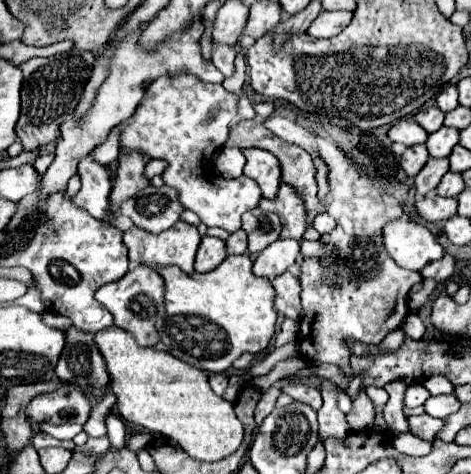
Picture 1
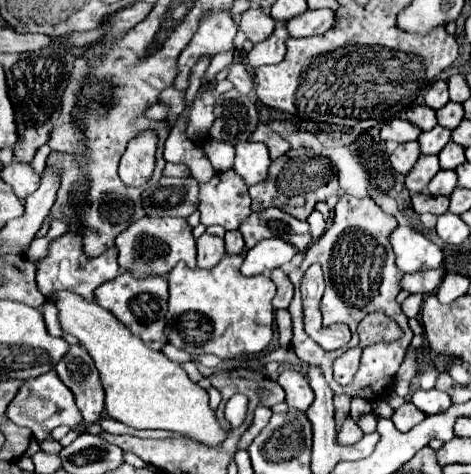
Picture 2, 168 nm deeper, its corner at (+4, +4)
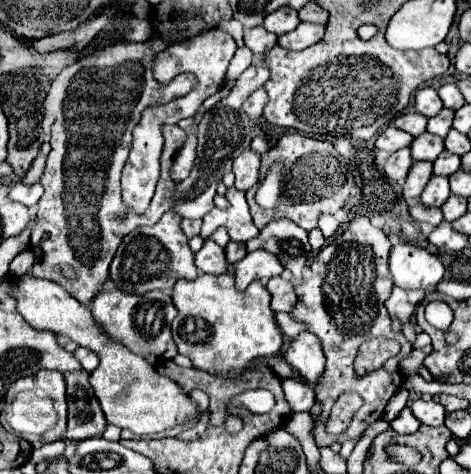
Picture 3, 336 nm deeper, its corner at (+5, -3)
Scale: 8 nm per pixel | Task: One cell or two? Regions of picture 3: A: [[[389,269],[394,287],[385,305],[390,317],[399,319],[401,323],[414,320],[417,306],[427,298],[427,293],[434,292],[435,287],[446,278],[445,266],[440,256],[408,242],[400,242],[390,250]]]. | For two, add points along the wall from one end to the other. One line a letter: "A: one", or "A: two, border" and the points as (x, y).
A: two, border (394, 285), (406, 289), (420, 288), (427, 292)

